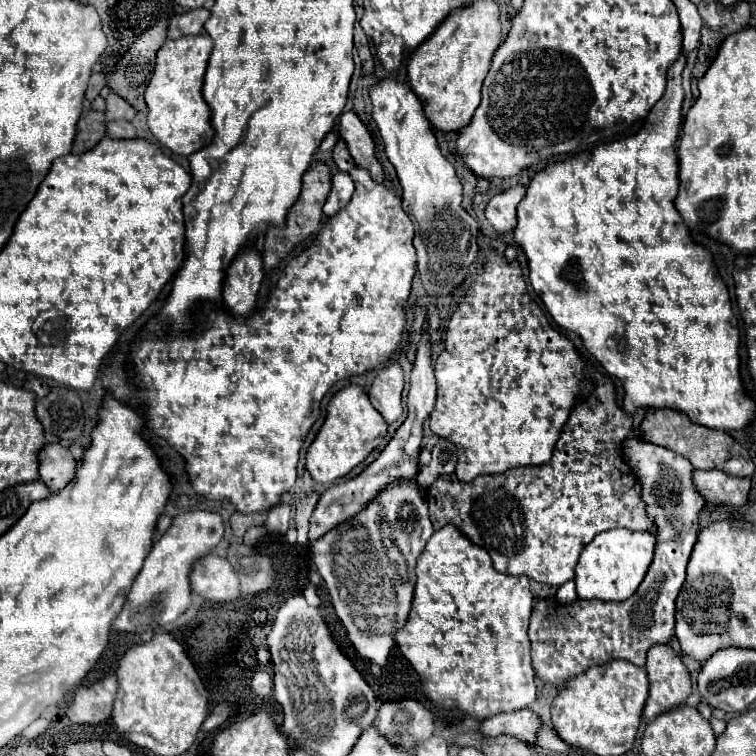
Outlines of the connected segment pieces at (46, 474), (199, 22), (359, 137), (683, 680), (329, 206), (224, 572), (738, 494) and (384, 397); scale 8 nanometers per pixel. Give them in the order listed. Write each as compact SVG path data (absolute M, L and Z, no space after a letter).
M47 444L39 454L39 476L51 492L63 490L75 476L77 460L61 444Z
M205 8L177 14L169 22L167 36L169 38L181 38L181 36L189 36L189 34L203 34L205 32L203 26L205 26L207 18L209 18L209 10L205 10Z
M345 112L341 116L341 138L347 142L347 148L355 160L357 166L369 170L371 178L375 182L383 182L383 168L379 160L375 158L375 144L371 140L371 134L363 126L363 122L353 112Z
M651 646L645 670L649 678L649 698L643 708L643 718L647 722L679 704L685 704L691 694L691 676L671 646Z
M337 172L331 182L333 182L333 186L331 186L331 192L327 196L327 202L323 206L325 216L331 216L341 206L345 206L345 202L349 202L349 198L353 196L353 190L355 190L353 180L351 180L351 176L347 172Z
M215 552L199 558L189 574L191 588L205 600L229 602L239 598L239 582L231 564Z
M695 470L693 474L695 486L705 496L711 506L743 506L747 502L747 494L751 488L749 478L729 476L723 470Z
M391 362L383 370L379 370L369 390L371 404L381 412L381 416L389 424L403 414L401 392L403 392L403 370L399 362Z

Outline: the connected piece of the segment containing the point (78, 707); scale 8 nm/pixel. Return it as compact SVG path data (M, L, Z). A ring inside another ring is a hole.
M105 676L91 686L79 686L67 708L67 716L79 724L95 724L111 718L113 700L117 694L117 676Z

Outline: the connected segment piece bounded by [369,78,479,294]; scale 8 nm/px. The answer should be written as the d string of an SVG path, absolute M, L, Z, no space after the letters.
M381 80L371 90L373 120L385 142L385 154L397 170L403 186L403 210L415 222L417 268L421 282L429 294L455 292L477 256L477 222L461 208L461 182L453 164L441 154L437 138L427 122L419 98L407 84L397 80Z

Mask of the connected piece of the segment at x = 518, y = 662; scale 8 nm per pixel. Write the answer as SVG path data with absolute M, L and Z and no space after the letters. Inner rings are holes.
M445 526L445 530L437 530L429 538L429 542L425 546L425 552L417 560L417 584L415 584L415 592L413 592L413 606L411 606L411 612L409 612L409 618L407 618L405 626L395 636L395 642L401 650L401 654L411 662L411 666L419 674L419 678L425 686L425 696L429 700L433 700L437 706L459 708L465 714L475 716L477 720L485 720L485 718L491 718L499 712L515 712L515 710L527 708L537 698L535 696L535 676L533 676L533 666L531 666L531 656L529 656L531 642L529 642L529 636L527 636L531 610L533 610L533 594L529 590L529 578L499 574L493 568L493 562L491 562L487 550L481 550L479 546L473 546L473 542L469 542L469 538L465 538L463 534L457 534L457 530L453 530L451 526Z

